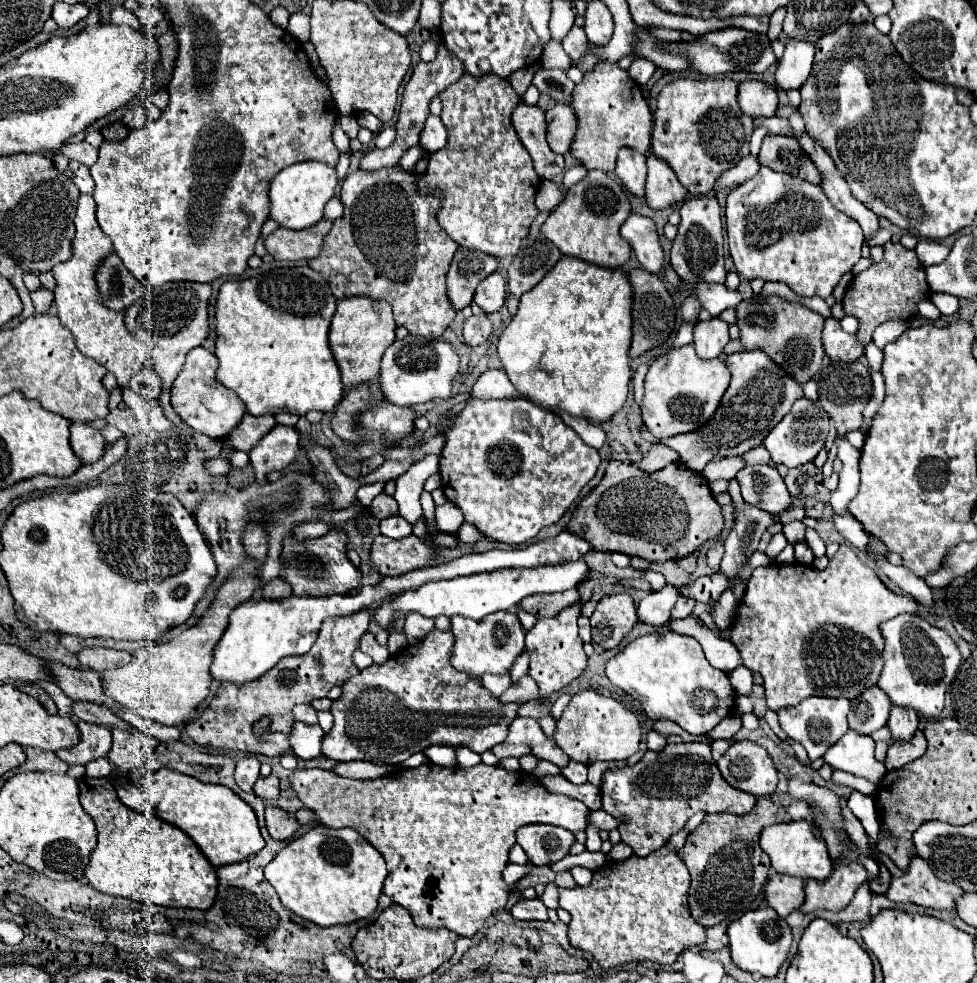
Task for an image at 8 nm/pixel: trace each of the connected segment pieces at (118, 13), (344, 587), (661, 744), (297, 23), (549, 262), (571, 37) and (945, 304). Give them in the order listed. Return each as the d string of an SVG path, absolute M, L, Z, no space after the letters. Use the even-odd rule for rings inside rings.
M117 6L117 8L111 12L111 22L113 22L113 24L127 24L127 26L131 26L131 28L143 28L143 26L139 24L136 16L133 16L125 6Z
M331 530L327 536L307 542L297 542L297 538L287 538L281 554L281 578L293 586L295 596L331 596L331 594L349 594L355 590L361 580L359 568L355 568L347 558L347 534Z
M651 730L651 732L647 734L647 746L649 746L649 750L653 750L653 752L661 752L661 750L665 748L666 744L667 739L665 736L657 734L655 730Z
M297 12L291 16L288 22L287 32L297 40L297 42L307 42L309 40L309 16L305 12Z
M531 226L507 272L509 278L507 310L511 316L515 316L517 312L521 294L529 292L535 284L539 284L543 276L557 264L559 258L561 258L559 248L539 232L539 226Z
M573 26L573 28L569 30L569 34L563 38L561 44L563 44L567 56L571 58L571 62L579 62L579 60L587 54L587 44L589 44L589 40L587 40L583 28Z
M935 292L935 294L931 294L931 300L941 310L941 314L945 314L945 316L957 314L957 310L959 310L959 298L953 296L953 294L939 294L939 292Z

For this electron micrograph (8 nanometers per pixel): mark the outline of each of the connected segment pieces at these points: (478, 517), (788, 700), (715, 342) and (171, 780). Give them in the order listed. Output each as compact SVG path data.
M521 398L469 400L443 436L445 446L441 452L439 472L445 496L457 504L465 520L477 526L487 538L507 544L525 544L535 538L541 528L557 524L601 464L599 452L587 446L573 428L563 424L559 416Z
M841 546L825 570L815 570L813 566L797 562L757 568L733 620L731 642L739 648L743 664L763 676L767 706L773 712L793 708L809 696L853 700L865 688L875 686L881 674L883 640L877 632L877 624L901 612L915 614L917 602L893 594L877 574L857 558L851 546Z
M711 318L707 322L699 322L695 326L695 350L697 350L697 356L701 356L703 360L709 360L709 358L717 358L725 344L729 342L729 324L721 318Z
M161 768L141 778L117 776L115 780L111 778L111 782L115 786L117 798L127 808L133 808L135 812L141 812L145 816L157 816L163 822L169 822L183 830L215 868L241 862L247 856L257 854L265 846L253 808L227 786L203 784L197 778L179 774L169 768Z

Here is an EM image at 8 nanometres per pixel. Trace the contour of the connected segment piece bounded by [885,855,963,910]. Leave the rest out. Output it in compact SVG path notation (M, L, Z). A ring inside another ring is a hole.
M912 855L909 872L903 878L893 878L887 890L891 902L911 902L935 910L953 910L953 900L961 896L961 888L939 880L923 858Z

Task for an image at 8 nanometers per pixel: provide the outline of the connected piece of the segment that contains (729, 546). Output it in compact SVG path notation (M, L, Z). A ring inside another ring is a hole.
M737 480L729 482L727 492L733 498L733 508L737 512L735 526L729 538L725 540L725 554L721 560L721 570L731 576L735 574L757 550L757 544L761 540L761 534L775 524L775 518L769 516L769 512L753 508L751 504L745 504L739 492Z

